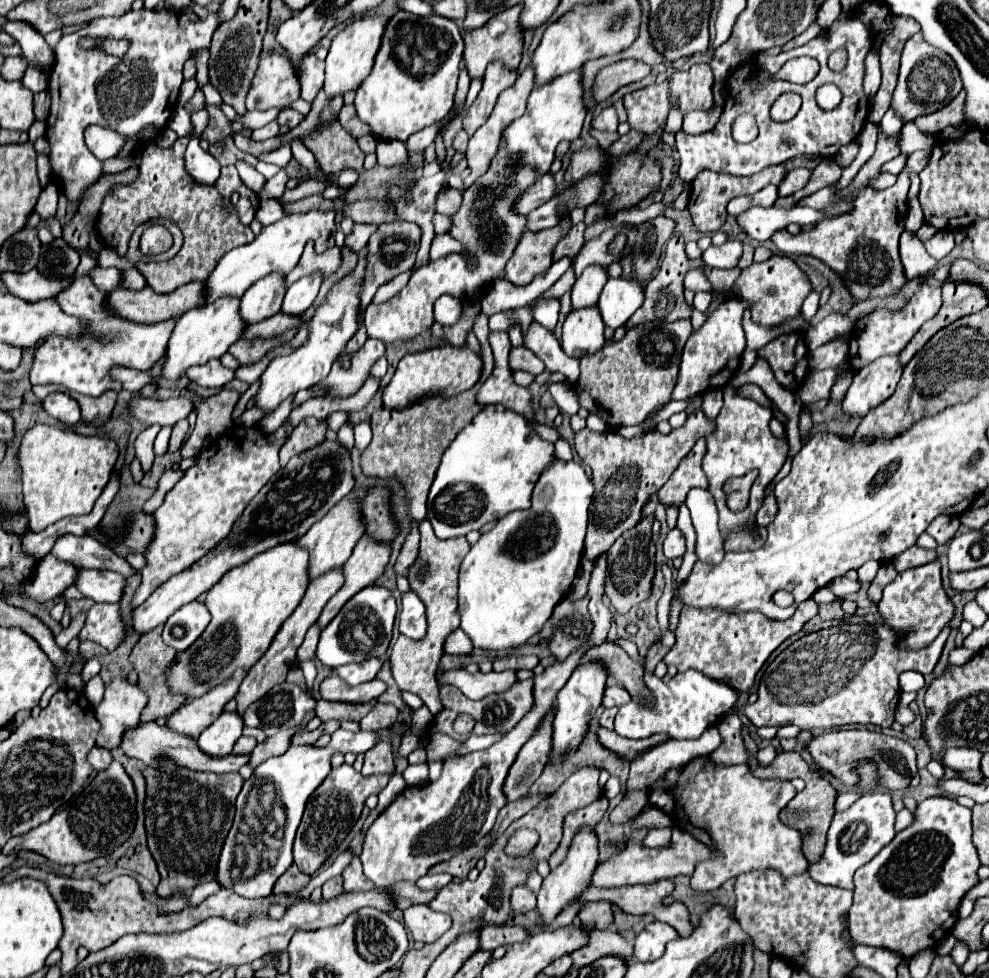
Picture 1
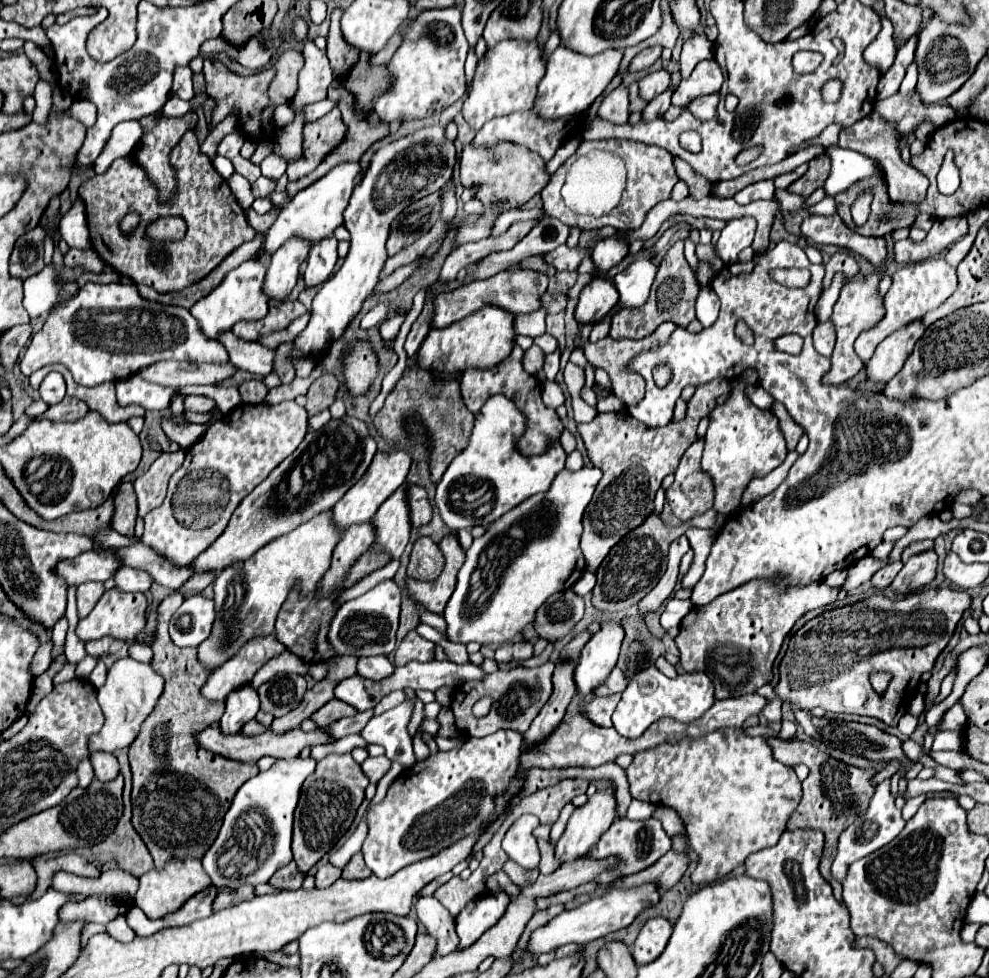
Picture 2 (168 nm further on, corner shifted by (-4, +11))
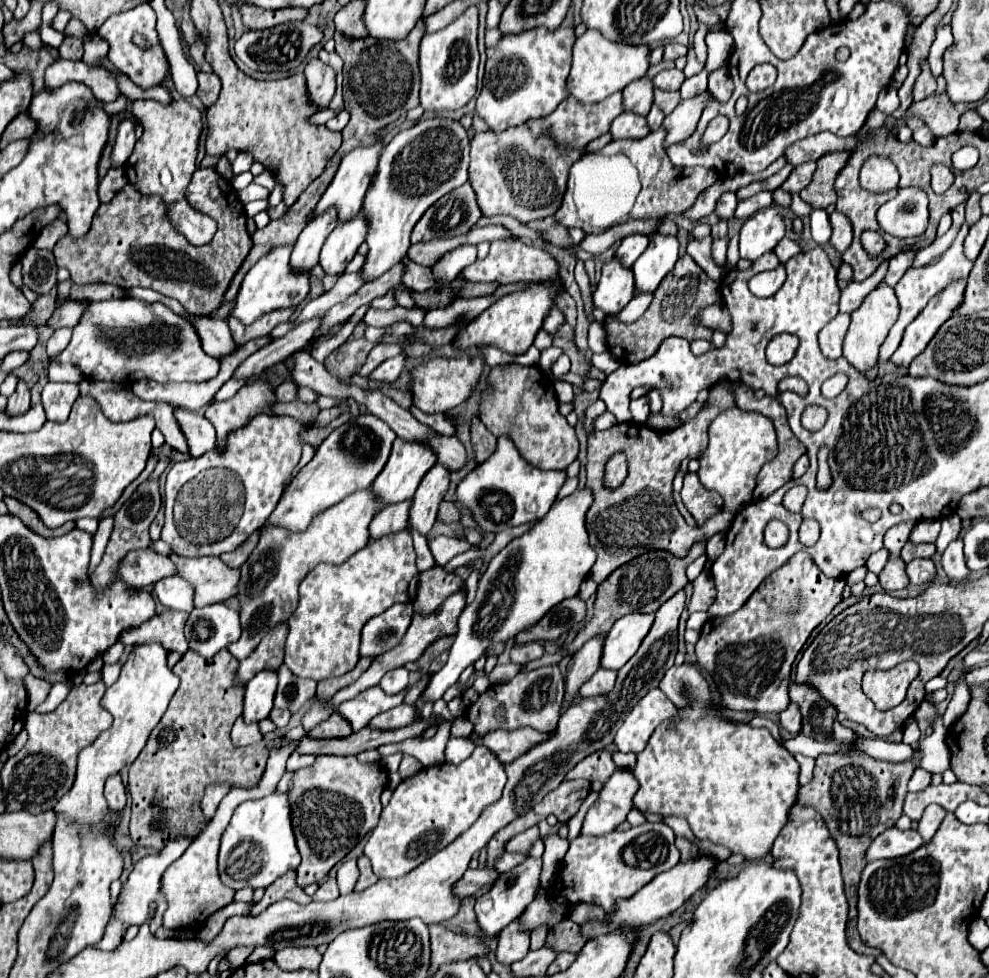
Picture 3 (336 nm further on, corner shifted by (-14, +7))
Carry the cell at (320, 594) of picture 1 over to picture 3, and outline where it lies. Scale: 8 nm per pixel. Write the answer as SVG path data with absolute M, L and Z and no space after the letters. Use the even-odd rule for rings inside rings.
M409 501L383 507L369 525L369 539L375 541L385 535L407 529L407 505L409 505Z

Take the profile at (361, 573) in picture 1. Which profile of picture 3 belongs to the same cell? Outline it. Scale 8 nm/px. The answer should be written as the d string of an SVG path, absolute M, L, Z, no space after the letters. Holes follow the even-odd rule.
M433 465L421 479L409 509L409 531L419 531L427 535L435 523L439 501L449 487L449 469L443 465Z

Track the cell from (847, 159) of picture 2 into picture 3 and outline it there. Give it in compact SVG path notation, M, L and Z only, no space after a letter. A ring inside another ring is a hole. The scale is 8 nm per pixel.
M815 209L811 213L811 235L813 235L813 241L817 245L823 245L829 241L831 227L829 227L829 219L827 219L825 209Z

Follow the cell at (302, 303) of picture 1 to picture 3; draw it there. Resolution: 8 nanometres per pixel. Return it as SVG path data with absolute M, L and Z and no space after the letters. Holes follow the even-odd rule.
M357 215L347 223L339 223L321 249L319 265L323 267L323 271L327 275L341 275L357 253L359 245L365 241L365 235L367 221L363 221L363 215Z

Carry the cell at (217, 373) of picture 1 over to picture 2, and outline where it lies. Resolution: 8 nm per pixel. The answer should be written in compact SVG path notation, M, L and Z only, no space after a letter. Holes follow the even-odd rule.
M87 283L75 297L51 311L45 327L33 335L19 359L23 375L53 363L65 365L79 385L99 385L127 379L157 361L227 363L229 355L219 341L201 333L197 319L183 307L145 301L137 287L115 287Z

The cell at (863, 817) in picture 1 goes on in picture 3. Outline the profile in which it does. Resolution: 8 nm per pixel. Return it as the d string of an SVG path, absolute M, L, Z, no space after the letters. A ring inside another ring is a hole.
M889 827L873 839L869 849L865 851L865 861L901 857L901 855L907 855L907 853L919 849L919 845L923 845L923 843L925 841L915 827L911 827L907 831L901 831L897 827Z

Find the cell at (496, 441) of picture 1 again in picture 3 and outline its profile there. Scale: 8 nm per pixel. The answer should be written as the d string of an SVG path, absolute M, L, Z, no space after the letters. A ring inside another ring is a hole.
M509 435L497 437L497 449L493 455L469 471L457 485L457 501L471 511L471 517L479 531L497 533L515 525L531 523L543 517L553 501L557 499L563 483L567 481L565 471L543 471L529 465L517 451Z

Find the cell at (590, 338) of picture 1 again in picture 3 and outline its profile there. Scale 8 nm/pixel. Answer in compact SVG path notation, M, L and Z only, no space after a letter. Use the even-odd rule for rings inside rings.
M609 261L603 265L603 275L593 293L593 303L605 315L619 313L633 297L633 273L631 269L619 265L619 261Z

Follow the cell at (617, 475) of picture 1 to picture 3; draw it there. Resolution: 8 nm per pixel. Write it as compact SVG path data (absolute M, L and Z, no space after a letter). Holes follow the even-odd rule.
M731 383L713 385L709 389L709 399L705 407L697 413L697 417L689 423L683 423L675 429L651 429L647 425L627 421L627 423L615 423L607 431L593 431L589 435L589 447L587 447L587 485L595 489L595 501L591 509L587 511L587 533L591 539L591 547L597 553L597 561L591 569L591 579L595 583L605 581L611 571L615 571L619 565L635 559L639 553L647 549L667 549L679 557L687 553L691 543L713 537L715 533L725 533L733 521L733 515L725 509L719 511L715 517L711 517L704 526L689 526L681 513L675 507L673 501L673 477L677 475L681 461L695 459L699 453L707 449L707 429L711 421L723 411L735 407L735 393ZM625 453L627 457L627 477L621 487L609 489L605 485L605 463L617 455Z

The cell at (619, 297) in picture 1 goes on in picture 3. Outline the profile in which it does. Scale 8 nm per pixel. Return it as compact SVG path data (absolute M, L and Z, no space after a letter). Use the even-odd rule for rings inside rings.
M653 235L645 253L635 261L635 293L653 293L661 279L675 267L679 243L675 237Z

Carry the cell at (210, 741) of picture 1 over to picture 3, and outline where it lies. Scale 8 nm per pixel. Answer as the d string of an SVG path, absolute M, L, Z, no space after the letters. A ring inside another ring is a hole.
M261 671L245 685L245 699L243 699L243 721L257 723L269 717L273 707L277 687L277 673L275 671Z

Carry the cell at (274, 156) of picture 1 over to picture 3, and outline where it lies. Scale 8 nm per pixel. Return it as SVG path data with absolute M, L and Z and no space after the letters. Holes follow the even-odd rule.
M241 151L239 155L237 155L237 159L231 163L233 165L233 175L237 175L237 173L243 173L243 171L249 171L251 169L251 165L253 165L253 155L251 153L247 153L247 151Z

